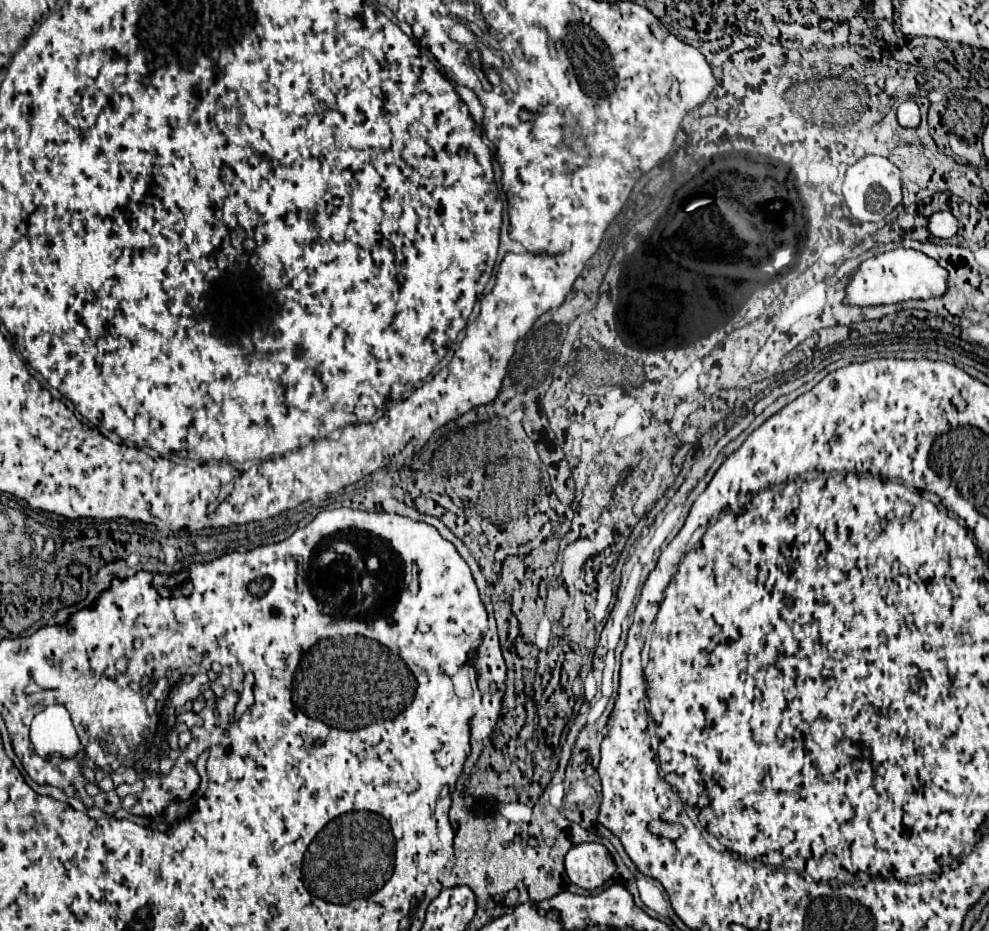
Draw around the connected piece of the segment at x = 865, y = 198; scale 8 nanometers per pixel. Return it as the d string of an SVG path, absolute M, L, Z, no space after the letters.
M866 155L864 159L848 167L846 179L844 179L844 199L856 219L882 221L902 201L900 169L894 163L890 163L886 157Z

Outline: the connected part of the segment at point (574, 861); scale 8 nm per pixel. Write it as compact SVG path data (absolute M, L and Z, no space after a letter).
M582 843L572 847L564 867L570 881L588 891L602 887L616 871L616 863L602 843Z

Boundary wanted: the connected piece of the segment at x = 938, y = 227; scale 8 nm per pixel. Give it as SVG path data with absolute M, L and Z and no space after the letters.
M936 211L928 219L928 231L934 237L950 239L956 235L956 217L950 211Z

